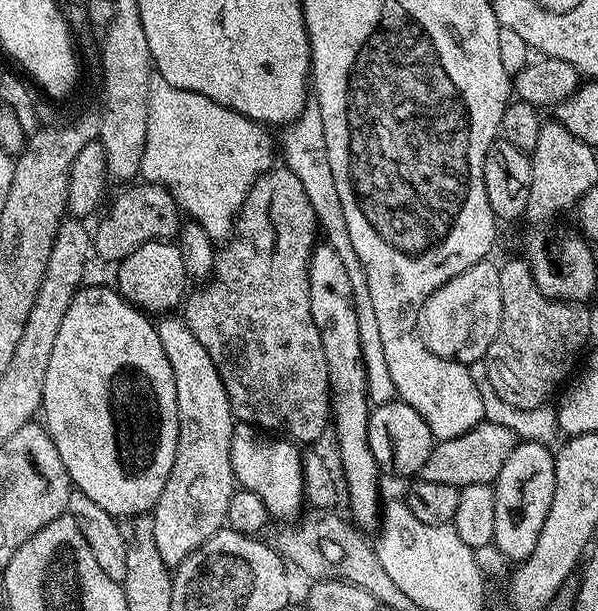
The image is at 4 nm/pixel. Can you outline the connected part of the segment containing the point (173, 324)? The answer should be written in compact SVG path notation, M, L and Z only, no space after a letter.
M161 317L155 326L159 341L163 341L163 353L167 353L167 361L171 361L171 373L175 373L179 437L175 465L171 465L167 485L163 485L163 493L159 493L151 518L159 557L175 569L188 555L195 553L199 545L226 526L227 505L231 505L235 490L231 469L231 437L235 420L215 361L211 361L207 349L199 345L184 318Z

